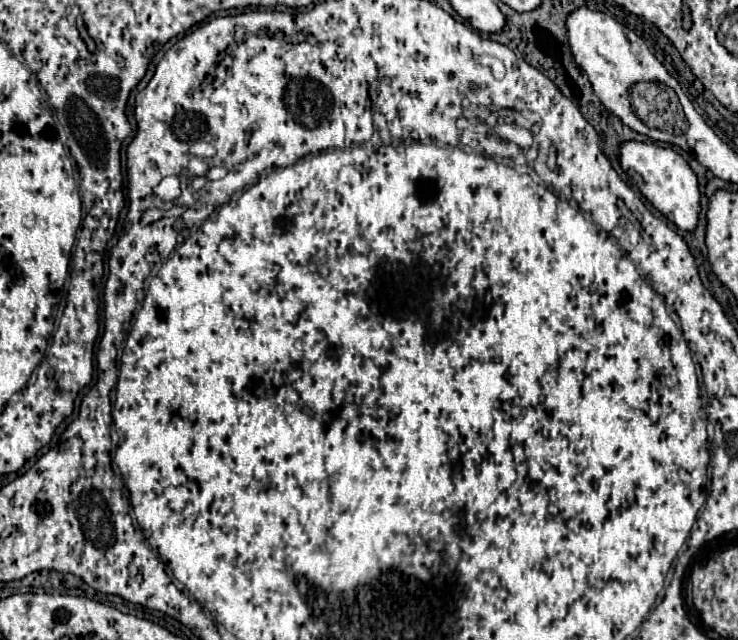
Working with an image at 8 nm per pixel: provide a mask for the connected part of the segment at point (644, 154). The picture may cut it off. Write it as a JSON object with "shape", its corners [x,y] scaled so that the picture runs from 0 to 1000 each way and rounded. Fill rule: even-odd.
{"shape":[[[844,222],[836,231],[839,256],[850,269],[850,275],[858,281],[858,288],[866,294],[866,300],[901,338],[907,341],[917,356],[923,359],[939,359],[944,353],[947,341],[947,294],[944,294],[944,275],[934,263],[934,256],[909,231],[882,225],[882,222]]]}

